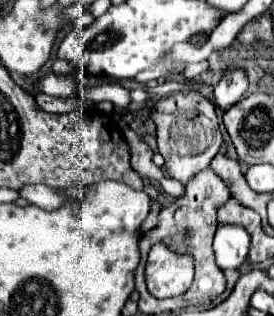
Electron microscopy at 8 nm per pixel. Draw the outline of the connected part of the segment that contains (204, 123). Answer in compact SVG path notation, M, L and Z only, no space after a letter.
M198 91L176 93L154 105L152 119L156 123L158 151L164 157L168 175L186 185L196 173L206 169L222 145L222 131L216 107Z

